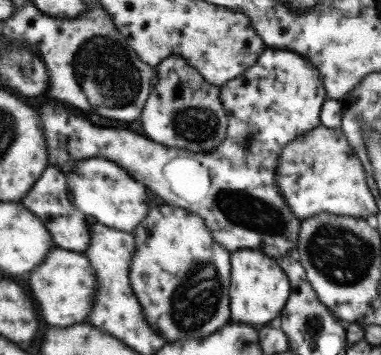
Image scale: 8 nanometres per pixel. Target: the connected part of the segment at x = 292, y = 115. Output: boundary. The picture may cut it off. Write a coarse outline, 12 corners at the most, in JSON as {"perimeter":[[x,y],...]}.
{"perimeter":[[261,51],[220,86],[212,151],[35,108],[47,164],[107,158],[227,252],[294,253],[281,148],[320,125],[309,59]]}

